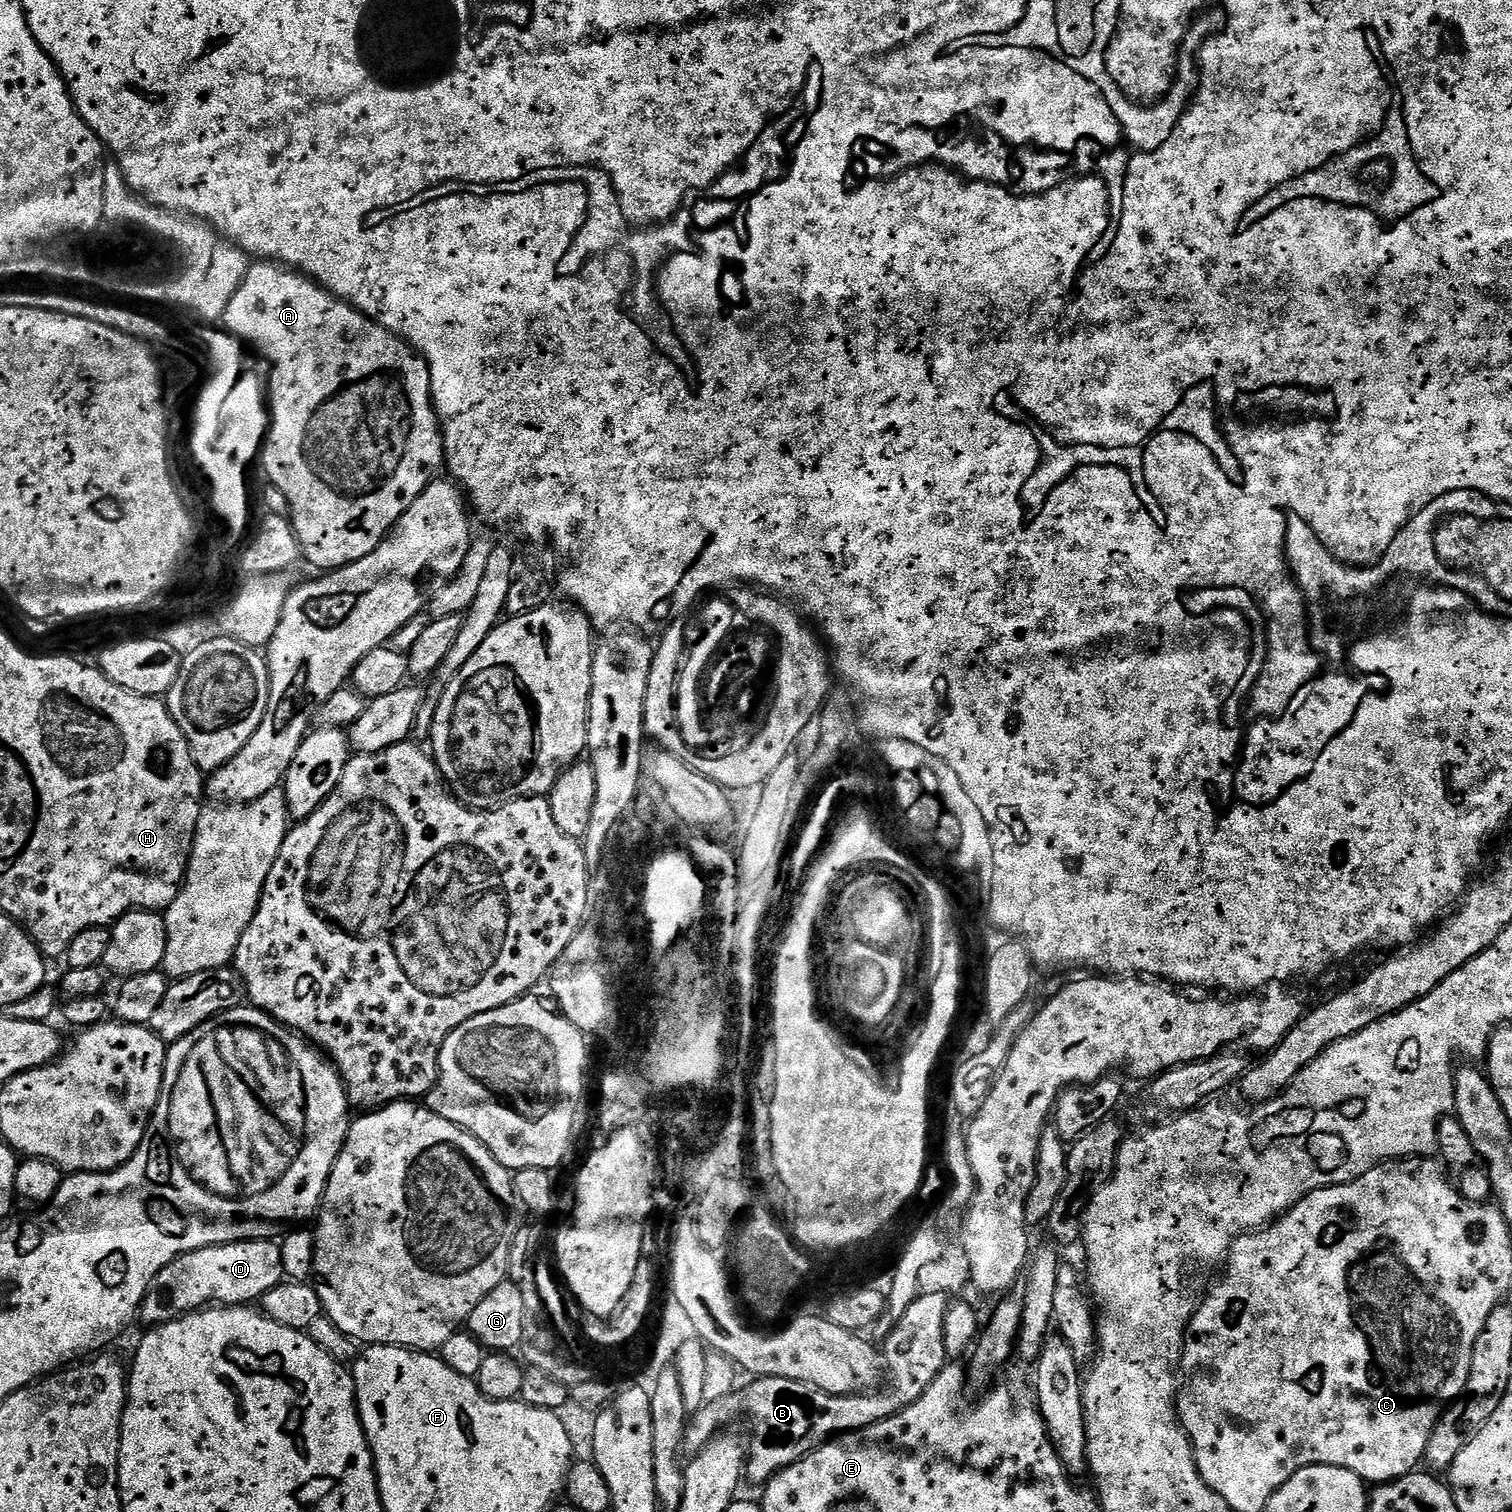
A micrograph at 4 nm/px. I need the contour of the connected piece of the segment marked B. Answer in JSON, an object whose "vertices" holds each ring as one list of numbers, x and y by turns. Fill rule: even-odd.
{"vertices":[[922,1293,912,1303,910,1310,902,1314,894,1330,883,1337,882,1359,888,1385,885,1383,863,1394,832,1396,813,1384,798,1382,794,1378,762,1376,751,1381,752,1385,741,1394,740,1400,736,1400,735,1395,726,1396,705,1403,703,1408,696,1411,700,1415,700,1440,711,1440,725,1427,723,1424,727,1420,734,1419,739,1412,745,1412,752,1419,752,1440,750,1436,746,1444,744,1474,749,1481,767,1482,821,1444,850,1432,861,1432,898,1414,906,1406,918,1402,934,1378,938,1378,945,1364,949,1363,950,1357,942,1334,949,1303,945,1293]]}

